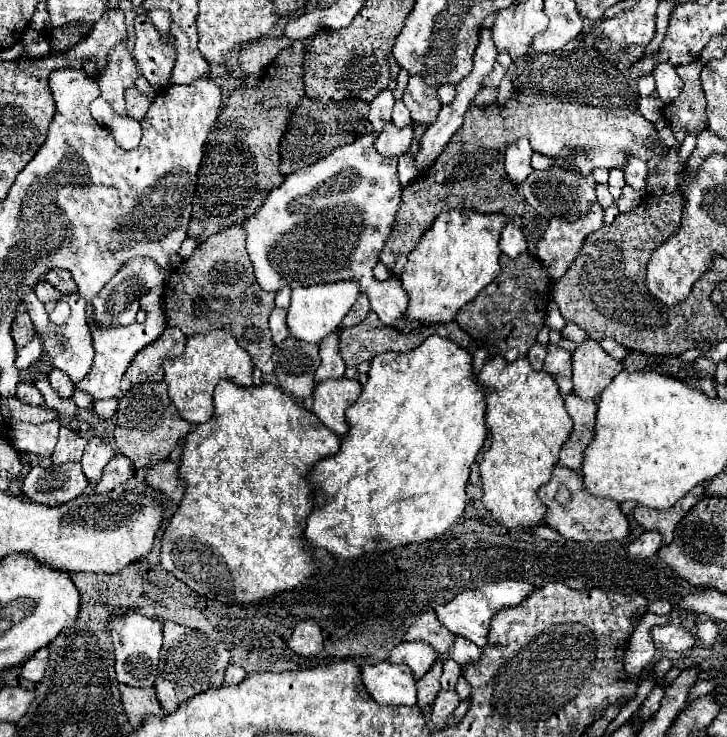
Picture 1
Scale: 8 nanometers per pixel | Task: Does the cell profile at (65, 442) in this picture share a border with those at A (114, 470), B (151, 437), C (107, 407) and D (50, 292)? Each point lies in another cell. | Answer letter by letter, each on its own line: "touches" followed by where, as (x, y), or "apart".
A: apart
B: apart
C: apart
D: apart

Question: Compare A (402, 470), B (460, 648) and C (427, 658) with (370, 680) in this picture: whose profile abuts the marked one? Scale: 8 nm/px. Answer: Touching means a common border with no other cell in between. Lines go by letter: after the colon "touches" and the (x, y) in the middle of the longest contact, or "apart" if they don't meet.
A: apart
B: apart
C: touches (405, 665)

